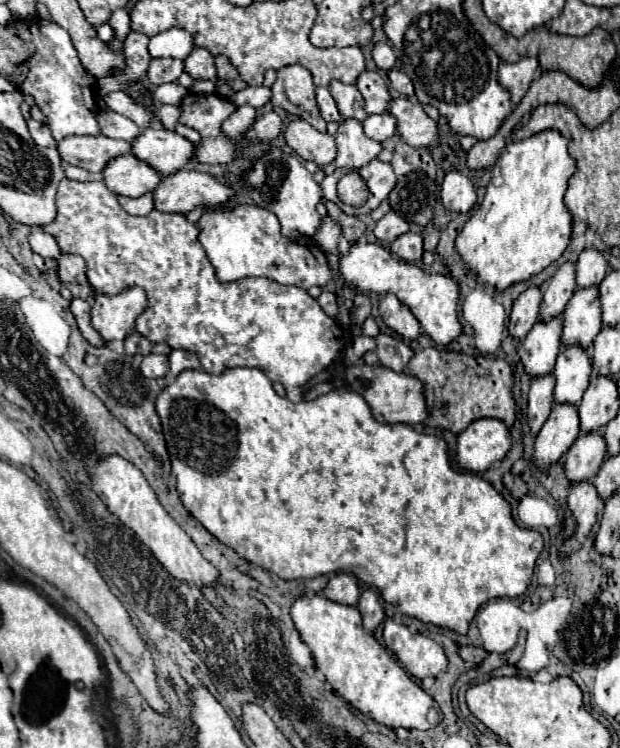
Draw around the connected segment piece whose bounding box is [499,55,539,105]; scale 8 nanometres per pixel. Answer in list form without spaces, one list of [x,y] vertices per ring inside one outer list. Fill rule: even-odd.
[[[535,55],[523,57],[517,63],[501,61],[501,65],[499,65],[499,83],[511,91],[513,105],[517,105],[521,101],[521,97],[527,93],[531,81],[535,77],[537,67],[539,67],[539,61],[537,61]]]

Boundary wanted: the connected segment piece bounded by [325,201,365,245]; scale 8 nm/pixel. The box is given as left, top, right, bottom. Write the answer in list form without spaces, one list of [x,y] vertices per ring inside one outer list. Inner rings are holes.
[[[327,201],[325,207],[327,207],[327,213],[329,213],[333,219],[339,221],[341,233],[345,235],[345,239],[347,239],[351,245],[357,243],[357,239],[361,239],[361,237],[365,235],[365,225],[363,225],[355,215],[343,213],[343,211],[341,211],[335,203],[331,203],[331,201]]]

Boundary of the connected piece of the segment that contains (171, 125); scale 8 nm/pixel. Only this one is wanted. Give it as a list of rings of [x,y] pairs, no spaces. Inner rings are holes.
[[[161,105],[157,111],[157,117],[161,119],[161,123],[165,125],[165,129],[175,129],[175,123],[179,121],[181,109],[177,105]]]

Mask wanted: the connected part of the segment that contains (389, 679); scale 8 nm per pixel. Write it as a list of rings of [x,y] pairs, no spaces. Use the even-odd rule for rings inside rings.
[[[313,595],[311,599],[299,597],[291,607],[291,617],[301,639],[313,653],[317,671],[333,685],[335,693],[347,699],[365,717],[391,729],[433,729],[439,725],[443,715],[437,701],[403,671],[371,633],[363,629],[357,607],[333,603],[321,595]]]

